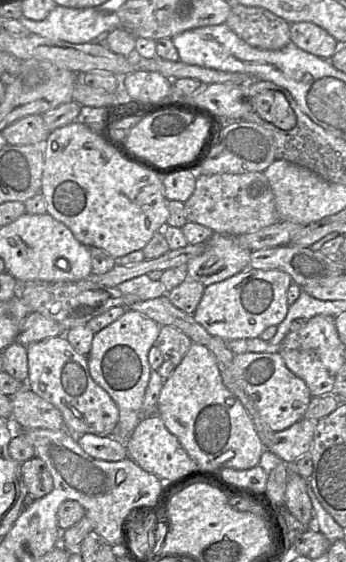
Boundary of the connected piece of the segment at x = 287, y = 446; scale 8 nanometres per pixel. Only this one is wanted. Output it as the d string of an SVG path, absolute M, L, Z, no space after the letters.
M302 418L289 428L274 432L269 450L284 463L293 466L297 459L308 454L312 445L316 421Z

